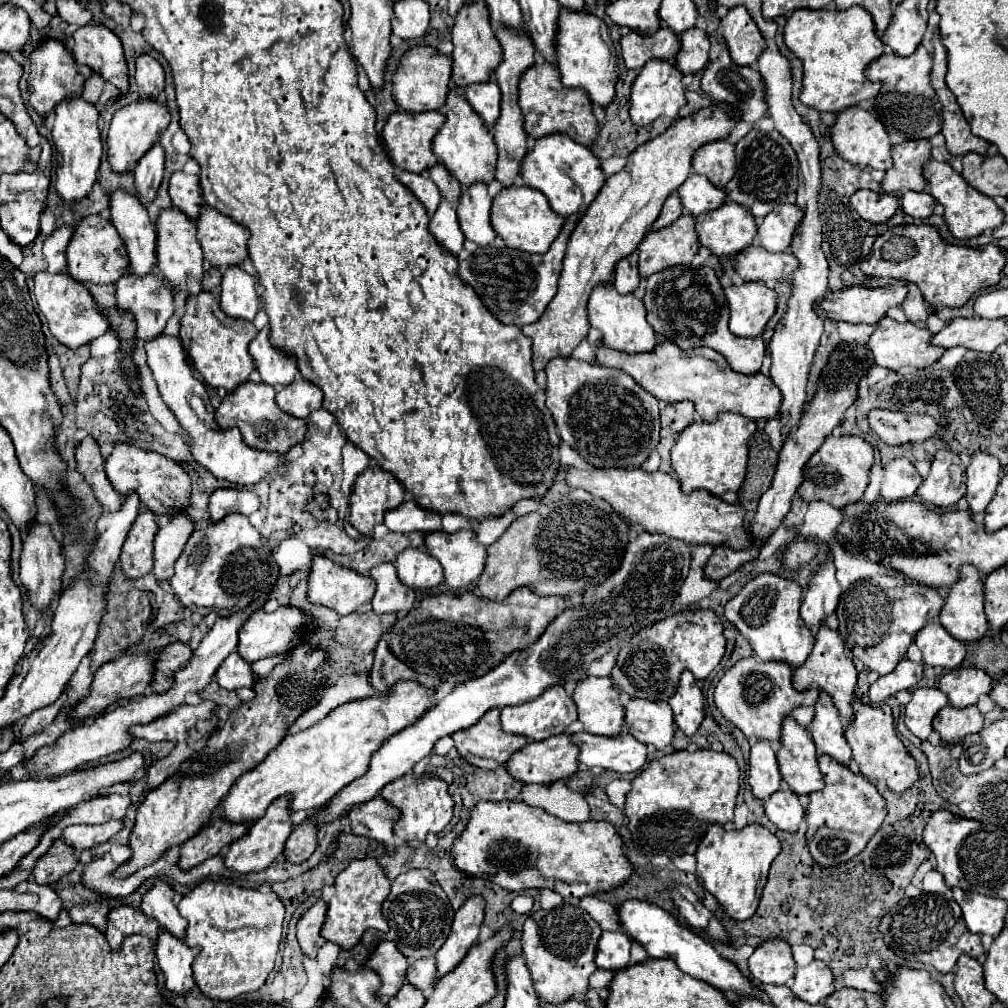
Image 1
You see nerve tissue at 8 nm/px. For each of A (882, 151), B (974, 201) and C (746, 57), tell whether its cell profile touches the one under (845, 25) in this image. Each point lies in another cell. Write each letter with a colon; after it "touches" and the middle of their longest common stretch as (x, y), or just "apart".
A: touches (846, 108)
B: apart
C: apart

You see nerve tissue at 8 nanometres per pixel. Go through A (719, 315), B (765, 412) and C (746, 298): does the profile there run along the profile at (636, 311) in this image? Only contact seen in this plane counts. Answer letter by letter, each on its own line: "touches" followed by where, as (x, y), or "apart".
A: touches (646, 317)
B: touches (625, 351)
C: apart

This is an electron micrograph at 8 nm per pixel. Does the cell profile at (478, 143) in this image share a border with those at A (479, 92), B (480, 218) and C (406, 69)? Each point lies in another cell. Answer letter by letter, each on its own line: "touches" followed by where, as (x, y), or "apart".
A: touches (476, 113)
B: touches (475, 182)
C: touches (445, 99)

